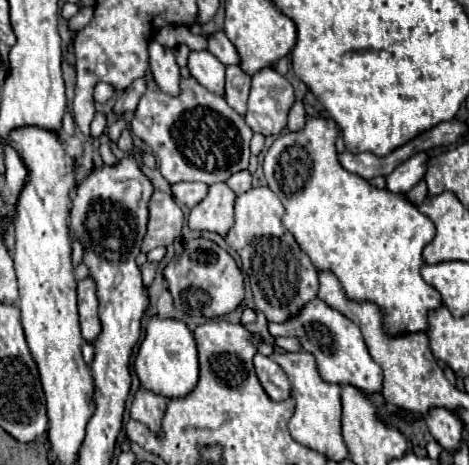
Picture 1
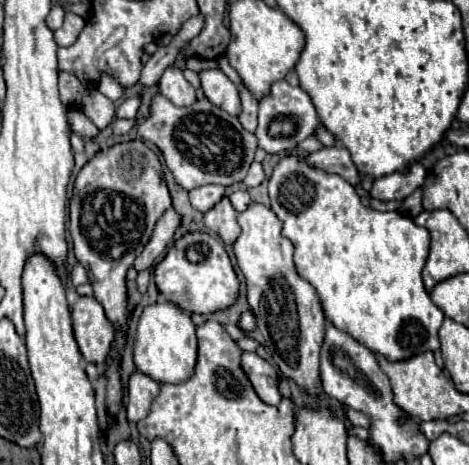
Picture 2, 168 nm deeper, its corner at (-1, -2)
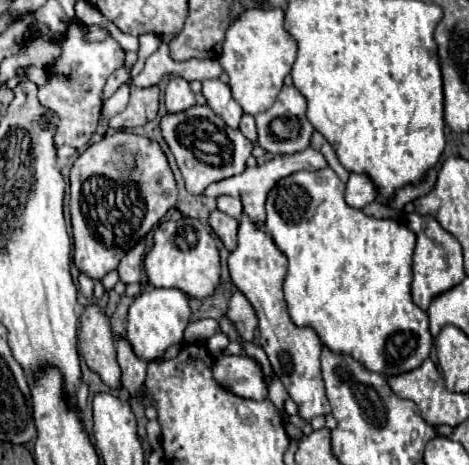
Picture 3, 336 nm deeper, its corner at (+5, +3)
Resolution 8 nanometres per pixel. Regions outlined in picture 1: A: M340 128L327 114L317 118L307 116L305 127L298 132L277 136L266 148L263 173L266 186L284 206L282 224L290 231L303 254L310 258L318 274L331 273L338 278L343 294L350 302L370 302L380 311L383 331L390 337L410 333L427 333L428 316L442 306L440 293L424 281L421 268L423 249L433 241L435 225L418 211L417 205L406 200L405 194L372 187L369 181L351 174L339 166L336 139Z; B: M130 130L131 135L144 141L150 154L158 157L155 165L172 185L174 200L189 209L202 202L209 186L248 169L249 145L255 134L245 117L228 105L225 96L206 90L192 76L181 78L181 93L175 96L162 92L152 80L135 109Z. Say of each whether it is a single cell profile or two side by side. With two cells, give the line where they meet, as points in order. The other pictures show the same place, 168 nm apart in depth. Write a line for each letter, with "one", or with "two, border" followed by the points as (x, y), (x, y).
A: one
B: two, border (172, 185), (181, 181), (201, 181), (209, 185)

